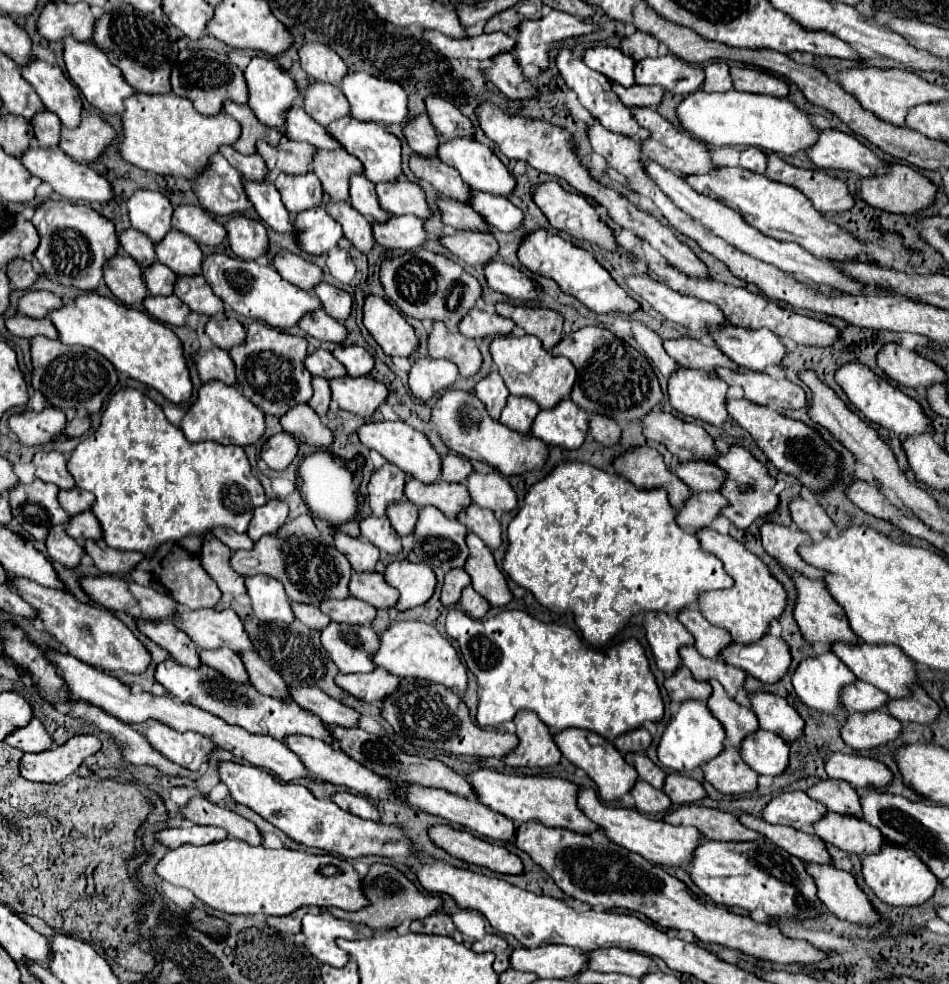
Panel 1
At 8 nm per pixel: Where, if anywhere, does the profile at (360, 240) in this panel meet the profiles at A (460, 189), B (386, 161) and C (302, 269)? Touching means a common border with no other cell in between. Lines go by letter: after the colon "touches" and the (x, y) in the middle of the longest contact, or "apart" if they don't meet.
A: apart
B: apart
C: apart

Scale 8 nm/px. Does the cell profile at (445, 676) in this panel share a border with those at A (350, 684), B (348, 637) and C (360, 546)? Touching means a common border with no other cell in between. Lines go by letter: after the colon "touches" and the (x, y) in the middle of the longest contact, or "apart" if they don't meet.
A: touches (389, 672)
B: touches (376, 651)
C: apart

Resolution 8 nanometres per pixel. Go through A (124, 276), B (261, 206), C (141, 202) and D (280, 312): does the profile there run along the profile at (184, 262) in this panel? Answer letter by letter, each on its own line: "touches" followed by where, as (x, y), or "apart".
A: apart
B: apart
C: touches (164, 237)
D: touches (202, 265)

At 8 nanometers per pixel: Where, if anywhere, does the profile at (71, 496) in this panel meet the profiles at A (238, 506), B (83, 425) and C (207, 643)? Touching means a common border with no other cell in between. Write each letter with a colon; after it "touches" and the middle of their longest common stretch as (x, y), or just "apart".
A: touches (87, 491)
B: apart
C: apart

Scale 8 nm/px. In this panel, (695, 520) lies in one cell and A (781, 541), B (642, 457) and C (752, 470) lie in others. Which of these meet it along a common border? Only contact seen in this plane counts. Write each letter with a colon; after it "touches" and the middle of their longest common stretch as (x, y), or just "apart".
A: apart
B: touches (685, 502)
C: touches (725, 499)

